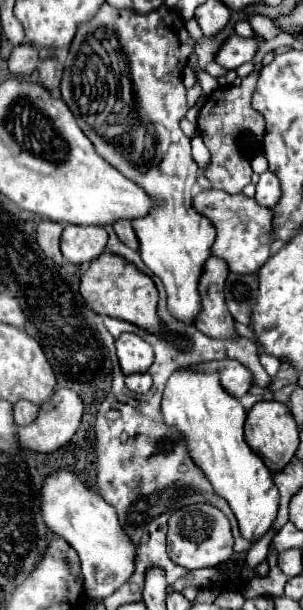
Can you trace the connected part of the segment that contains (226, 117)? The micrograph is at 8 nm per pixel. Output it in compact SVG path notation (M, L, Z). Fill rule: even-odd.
M251 73L247 75L241 85L229 85L229 87L219 87L217 91L211 93L211 97L207 97L205 105L199 111L199 119L197 119L197 127L201 131L203 143L207 145L209 153L211 153L211 161L209 167L205 169L205 177L211 181L213 189L223 189L227 193L241 193L241 189L251 183L251 165L245 165L245 157L239 151L239 147L235 145L235 137L241 135L243 131L251 133L257 141L263 139L265 133L265 121L263 117L259 117L257 111L253 111L251 107L251 95L253 89L257 85L257 75L259 73Z

